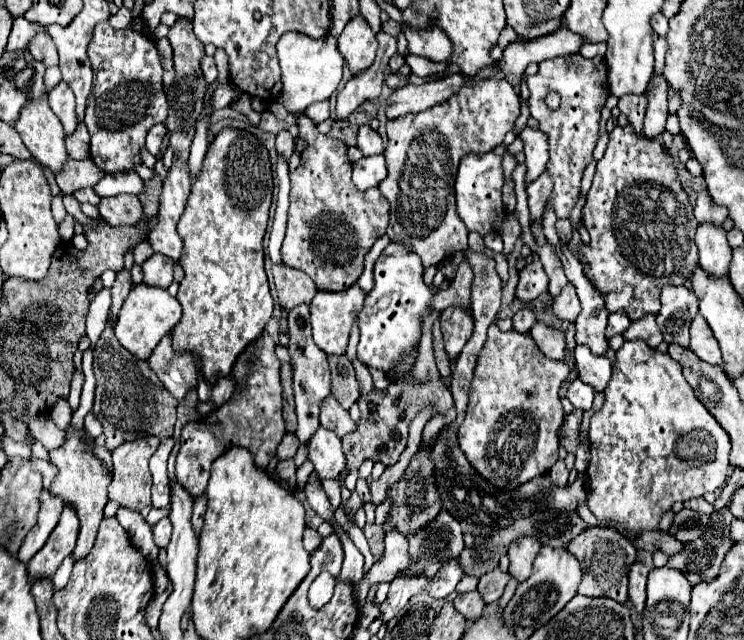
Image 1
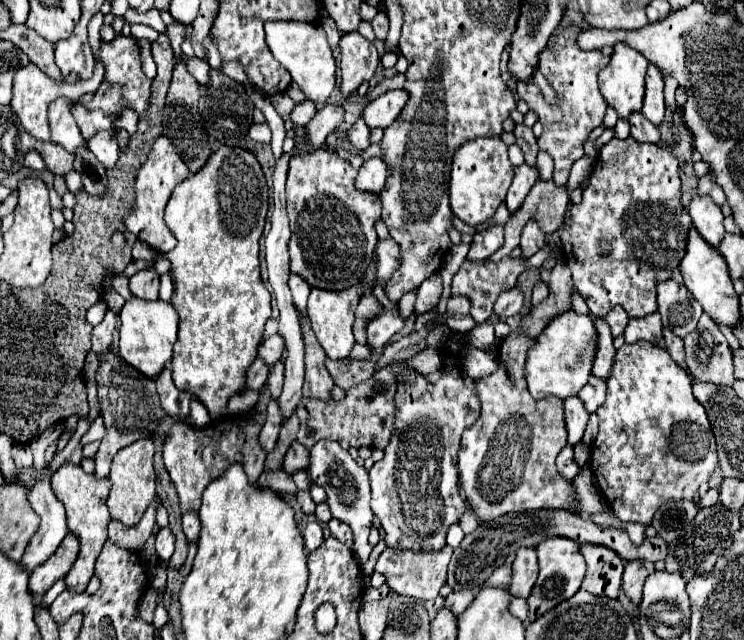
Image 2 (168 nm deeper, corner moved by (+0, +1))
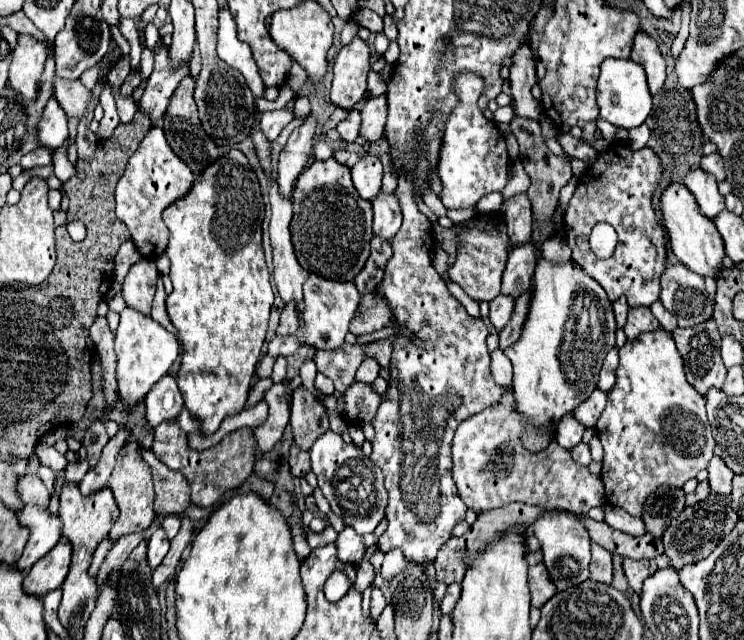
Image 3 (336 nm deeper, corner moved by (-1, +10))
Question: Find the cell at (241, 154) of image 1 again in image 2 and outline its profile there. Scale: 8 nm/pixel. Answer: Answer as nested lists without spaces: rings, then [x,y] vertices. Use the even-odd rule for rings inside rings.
[[[221,146],[217,152],[211,154],[211,158],[207,160],[207,164],[203,166],[203,170],[199,170],[197,174],[193,174],[191,178],[187,178],[185,182],[181,182],[175,192],[171,194],[171,200],[167,204],[167,210],[164,213],[164,220],[167,222],[167,228],[171,230],[171,234],[177,238],[177,246],[162,254],[171,262],[171,268],[169,268],[169,274],[171,274],[171,280],[173,280],[173,298],[171,298],[171,306],[177,310],[179,314],[179,338],[175,342],[175,354],[173,354],[173,362],[171,362],[171,368],[173,368],[173,380],[175,380],[175,386],[179,390],[187,390],[189,394],[193,394],[195,400],[199,400],[211,414],[213,420],[219,420],[219,418],[225,418],[229,416],[227,412],[227,402],[233,394],[241,394],[243,392],[243,374],[247,372],[247,366],[251,366],[251,362],[255,360],[257,356],[257,348],[259,348],[259,342],[263,340],[263,326],[265,322],[271,318],[272,305],[271,294],[269,290],[265,288],[265,284],[261,282],[261,272],[259,272],[259,238],[263,234],[263,226],[266,223],[267,217],[267,182],[265,182],[265,176],[261,172],[261,166],[257,162],[257,158],[249,152],[249,150],[243,150],[243,148],[229,148],[229,146]]]

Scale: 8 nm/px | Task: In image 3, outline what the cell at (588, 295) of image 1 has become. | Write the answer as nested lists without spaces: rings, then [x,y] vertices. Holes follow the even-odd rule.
[[[612,347],[604,359],[604,365],[602,365],[602,371],[600,371],[600,381],[598,381],[598,387],[608,391],[612,389],[612,383],[614,383],[614,375],[616,375],[616,367],[618,367],[618,347]]]

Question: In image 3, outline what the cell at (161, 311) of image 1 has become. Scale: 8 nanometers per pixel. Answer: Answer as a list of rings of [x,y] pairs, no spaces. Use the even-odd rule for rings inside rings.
[[[126,307],[120,313],[120,325],[116,331],[116,355],[118,355],[118,393],[126,407],[134,407],[146,397],[148,389],[162,375],[168,373],[170,365],[180,355],[180,345],[178,339],[150,315]]]

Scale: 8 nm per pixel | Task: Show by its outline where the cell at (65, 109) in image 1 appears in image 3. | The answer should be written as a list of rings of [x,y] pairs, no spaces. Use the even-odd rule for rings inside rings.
[[[52,97],[44,107],[44,115],[40,121],[40,143],[48,149],[62,147],[68,139],[68,117],[58,101]]]

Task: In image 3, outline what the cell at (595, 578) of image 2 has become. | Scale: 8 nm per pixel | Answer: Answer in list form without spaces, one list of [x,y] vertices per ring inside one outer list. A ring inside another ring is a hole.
[[[592,543],[592,561],[590,561],[590,579],[598,583],[612,583],[612,553],[604,547]]]

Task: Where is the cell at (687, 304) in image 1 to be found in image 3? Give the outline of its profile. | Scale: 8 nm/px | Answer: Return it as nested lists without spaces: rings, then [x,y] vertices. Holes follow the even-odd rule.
[[[670,265],[660,277],[662,305],[678,319],[680,327],[694,327],[712,317],[712,301],[704,291],[704,279],[684,265]]]

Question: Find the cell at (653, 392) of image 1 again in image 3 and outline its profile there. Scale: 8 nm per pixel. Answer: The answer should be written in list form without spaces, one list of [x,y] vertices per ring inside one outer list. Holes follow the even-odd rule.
[[[664,329],[640,333],[640,337],[626,341],[626,345],[620,349],[616,385],[608,391],[608,403],[596,423],[596,433],[604,447],[602,481],[606,487],[606,499],[608,503],[622,507],[634,517],[642,515],[644,501],[660,485],[682,487],[688,479],[696,477],[696,473],[708,465],[714,455],[714,437],[706,419],[706,401],[686,381],[684,361],[670,333],[666,333]]]

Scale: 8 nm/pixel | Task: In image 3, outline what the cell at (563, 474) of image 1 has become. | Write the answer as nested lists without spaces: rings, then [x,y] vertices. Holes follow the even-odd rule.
[[[584,443],[576,445],[576,447],[570,451],[570,455],[572,455],[572,459],[578,461],[580,465],[588,465],[588,463],[592,461],[592,457],[590,457],[590,449],[588,449],[588,445],[584,445]]]

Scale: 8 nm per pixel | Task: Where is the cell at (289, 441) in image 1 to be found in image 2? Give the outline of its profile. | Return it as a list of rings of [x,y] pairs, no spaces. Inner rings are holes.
[[[293,442],[285,454],[283,470],[287,474],[295,474],[299,470],[305,470],[307,468],[307,456],[309,456],[309,450],[305,446],[301,446],[299,442]]]

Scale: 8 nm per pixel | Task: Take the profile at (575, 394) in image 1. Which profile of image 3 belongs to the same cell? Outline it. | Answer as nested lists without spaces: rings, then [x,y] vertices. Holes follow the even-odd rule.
[[[566,415],[560,419],[558,429],[556,429],[556,441],[564,447],[564,449],[572,449],[574,445],[578,445],[582,441],[586,427],[574,417],[574,415]]]

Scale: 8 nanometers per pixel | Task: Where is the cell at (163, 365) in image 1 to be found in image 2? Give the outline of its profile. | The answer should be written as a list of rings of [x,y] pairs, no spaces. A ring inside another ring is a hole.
[[[165,368],[157,380],[157,392],[159,392],[159,400],[163,402],[163,410],[167,410],[167,416],[187,416],[189,414],[189,402],[191,402],[191,394],[179,390],[173,384],[171,378],[171,368]]]

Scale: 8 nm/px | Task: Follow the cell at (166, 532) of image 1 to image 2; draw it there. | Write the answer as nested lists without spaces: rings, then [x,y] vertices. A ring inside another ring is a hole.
[[[161,528],[155,538],[155,552],[157,552],[159,562],[167,562],[173,556],[173,544],[175,544],[175,538],[173,538],[171,530]]]

